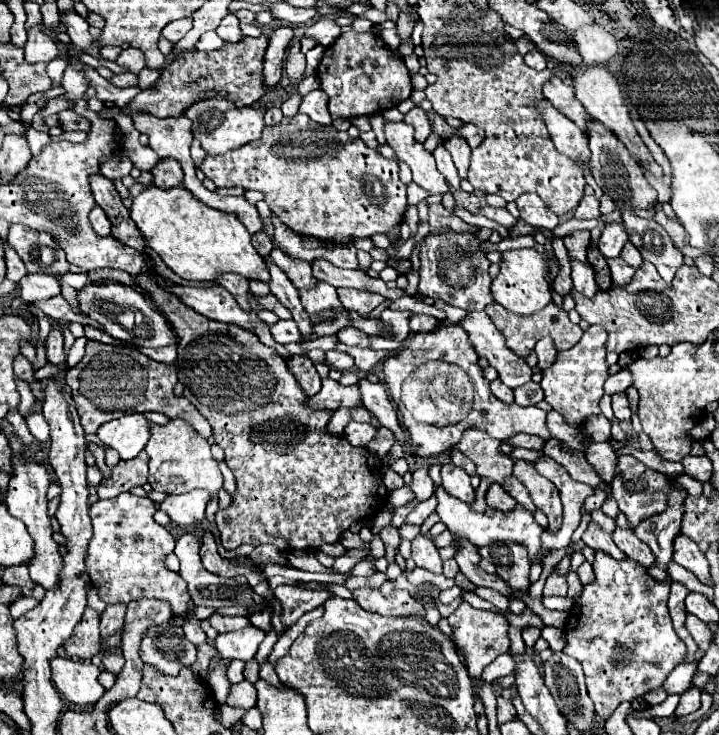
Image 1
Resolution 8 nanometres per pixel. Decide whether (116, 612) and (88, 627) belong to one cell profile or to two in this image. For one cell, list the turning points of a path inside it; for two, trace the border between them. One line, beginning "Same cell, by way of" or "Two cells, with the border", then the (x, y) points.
Two cells, with the border (101, 614), (99, 624), (101, 638)

